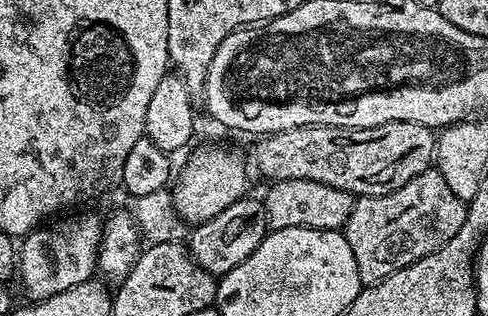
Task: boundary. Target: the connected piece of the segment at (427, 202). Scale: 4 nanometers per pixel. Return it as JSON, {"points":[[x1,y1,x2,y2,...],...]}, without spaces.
{"points":[[435,168,419,172,415,180,407,180,403,188,395,188,383,196,361,196,354,201,351,216,347,216,343,233,347,244,351,244,351,252,355,252,355,264,359,264,359,276,365,286,374,286,387,276,391,276,399,268,407,268,407,264,415,264,415,260,423,260,431,252,443,248,459,228,463,228,466,203,451,192,447,180]]}

